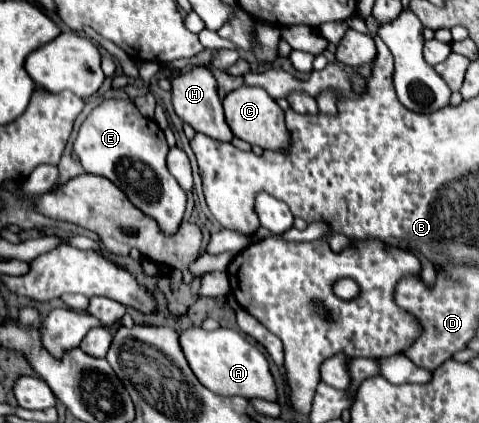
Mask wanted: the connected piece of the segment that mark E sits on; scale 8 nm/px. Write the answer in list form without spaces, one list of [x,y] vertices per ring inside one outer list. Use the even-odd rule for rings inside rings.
[[[105,99],[83,121],[73,145],[83,169],[107,177],[143,213],[155,217],[167,235],[175,233],[185,213],[185,191],[167,169],[169,145],[157,121],[143,117],[131,99]]]

